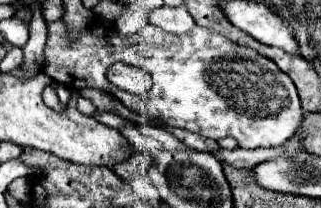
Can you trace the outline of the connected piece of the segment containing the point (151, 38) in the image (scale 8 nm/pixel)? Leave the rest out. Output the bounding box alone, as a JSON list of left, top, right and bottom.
[44,21,302,149]

